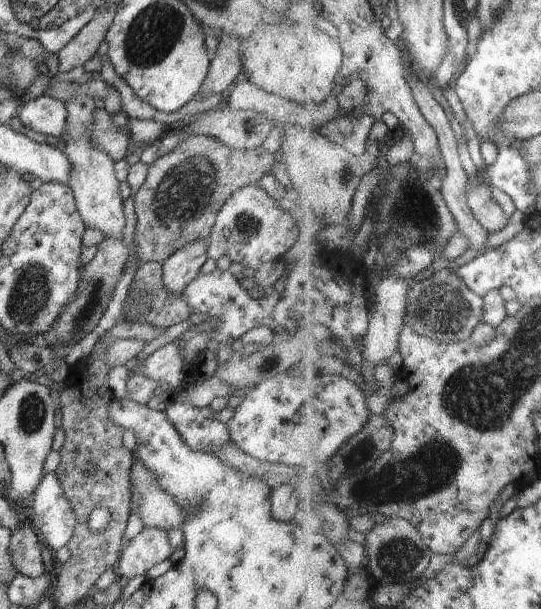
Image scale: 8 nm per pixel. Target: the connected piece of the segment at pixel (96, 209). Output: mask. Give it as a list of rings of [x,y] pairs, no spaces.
[[[75,95],[64,103],[67,108],[65,129],[60,136],[61,149],[67,156],[71,167],[69,187],[73,191],[77,211],[89,229],[97,229],[103,233],[104,239],[115,239],[122,235],[125,227],[125,213],[119,190],[119,180],[113,169],[115,162],[105,153],[93,147],[91,131],[93,131],[93,111],[97,111],[92,96]]]

